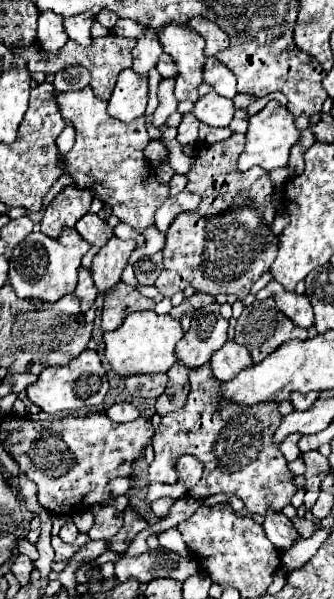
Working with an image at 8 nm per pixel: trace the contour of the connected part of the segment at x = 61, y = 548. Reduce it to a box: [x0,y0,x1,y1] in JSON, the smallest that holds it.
[51,536,79,562]

